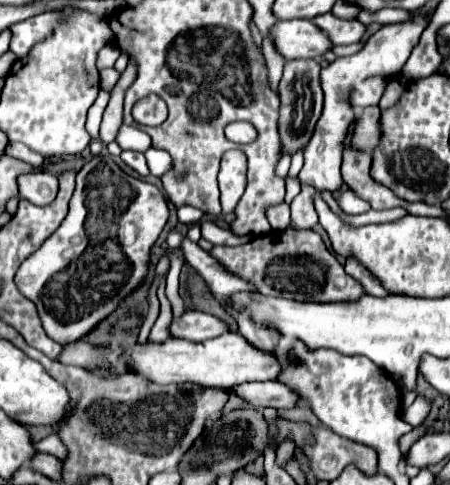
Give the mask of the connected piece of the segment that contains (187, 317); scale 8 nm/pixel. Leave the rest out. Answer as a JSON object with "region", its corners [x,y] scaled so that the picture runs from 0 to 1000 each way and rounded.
{"region":[[[413,641],[400,658],[387,658],[378,670],[378,691],[418,699],[418,703],[458,703],[511,682],[511,670],[467,645]]]}

